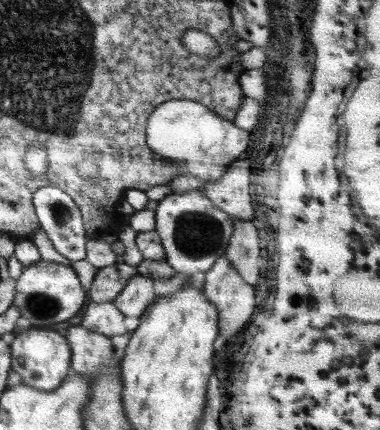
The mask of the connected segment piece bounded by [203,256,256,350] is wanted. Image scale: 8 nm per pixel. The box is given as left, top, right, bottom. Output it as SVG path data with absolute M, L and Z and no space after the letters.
M221 256L215 260L215 263L210 267L210 270L205 272L206 282L203 293L205 297L213 302L218 309L218 338L213 344L215 350L220 350L222 344L226 344L226 340L230 336L234 336L242 326L248 322L254 308L256 308L256 294L254 287L248 285L238 274L238 271L233 267L226 256Z

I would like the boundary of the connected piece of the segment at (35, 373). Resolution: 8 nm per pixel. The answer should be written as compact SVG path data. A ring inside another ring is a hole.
M27 330L13 334L9 338L9 347L11 369L20 374L22 382L28 386L43 391L54 390L72 373L70 345L56 330Z

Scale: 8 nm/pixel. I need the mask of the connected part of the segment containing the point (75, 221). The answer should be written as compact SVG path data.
M49 184L34 192L32 203L39 226L52 241L54 248L71 262L84 260L88 236L85 234L83 216L73 202L73 198L58 186Z

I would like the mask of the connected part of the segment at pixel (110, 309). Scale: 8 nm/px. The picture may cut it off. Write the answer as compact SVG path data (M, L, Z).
M113 301L104 303L90 302L86 306L81 325L88 330L113 337L128 334L124 325L124 314L114 306Z

